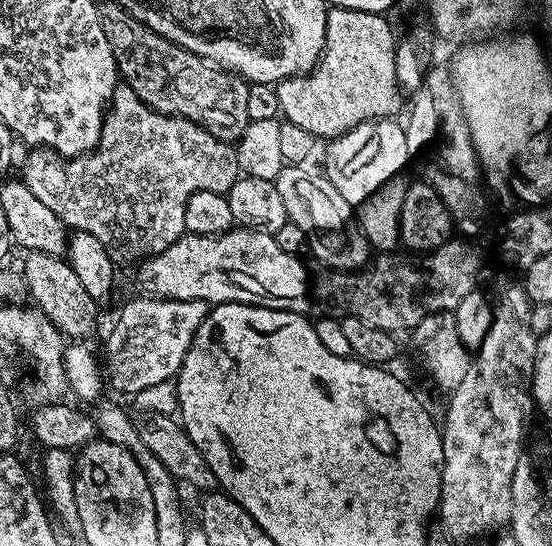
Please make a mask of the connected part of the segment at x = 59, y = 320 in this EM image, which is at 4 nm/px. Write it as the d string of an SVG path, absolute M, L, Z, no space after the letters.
M26 251L22 256L22 279L34 298L33 306L42 311L58 327L63 336L74 341L82 341L86 334L98 323L99 304L88 293L76 277L70 263L57 255L46 252Z

